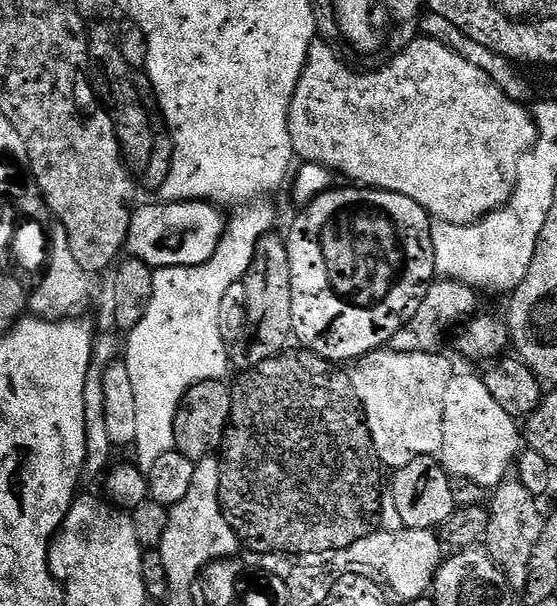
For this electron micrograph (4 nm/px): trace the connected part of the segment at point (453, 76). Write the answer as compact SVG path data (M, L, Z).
M323 38L313 40L306 66L298 78L298 86L294 90L294 98L290 102L290 114L288 115L288 129L290 130L290 142L293 153L305 164L320 164L333 174L341 172L349 176L349 181L366 188L381 188L387 192L406 194L406 198L414 198L418 206L422 206L429 217L436 220L445 220L451 224L473 224L475 220L481 220L489 212L500 208L512 197L512 191L516 188L516 171L520 165L520 159L531 150L535 142L536 121L533 113L528 112L519 100L512 100L503 92L499 85L488 77L478 66L466 62L462 54L442 46L442 42L418 38L410 46L406 46L403 52L397 52L391 58L385 68L377 72L355 72L348 64L340 61L340 56L335 52L333 45Z

